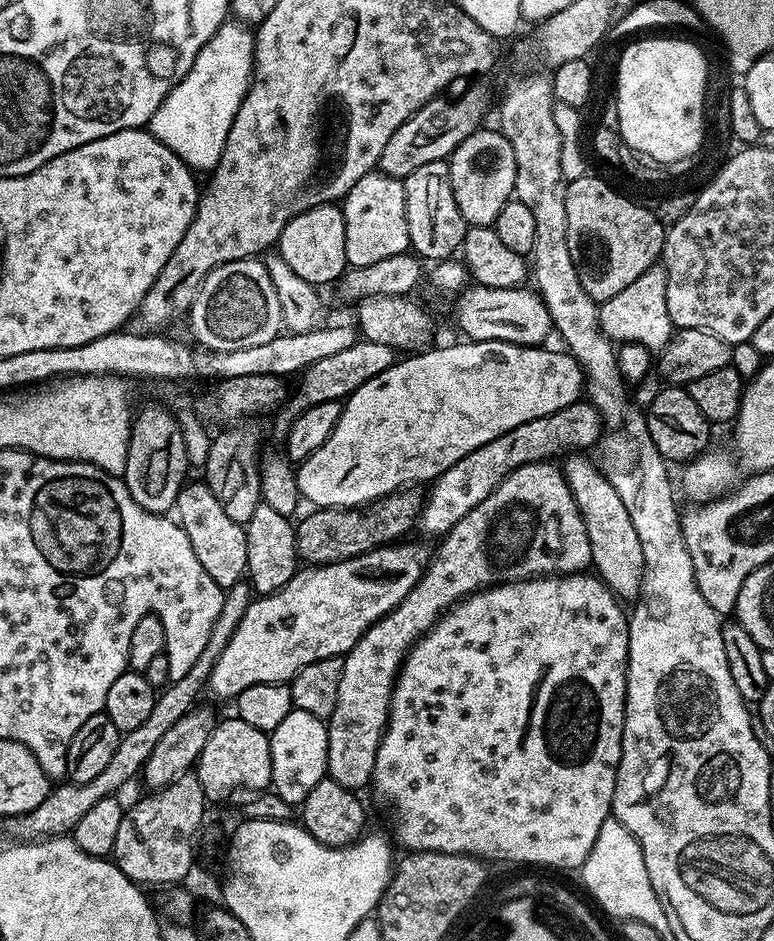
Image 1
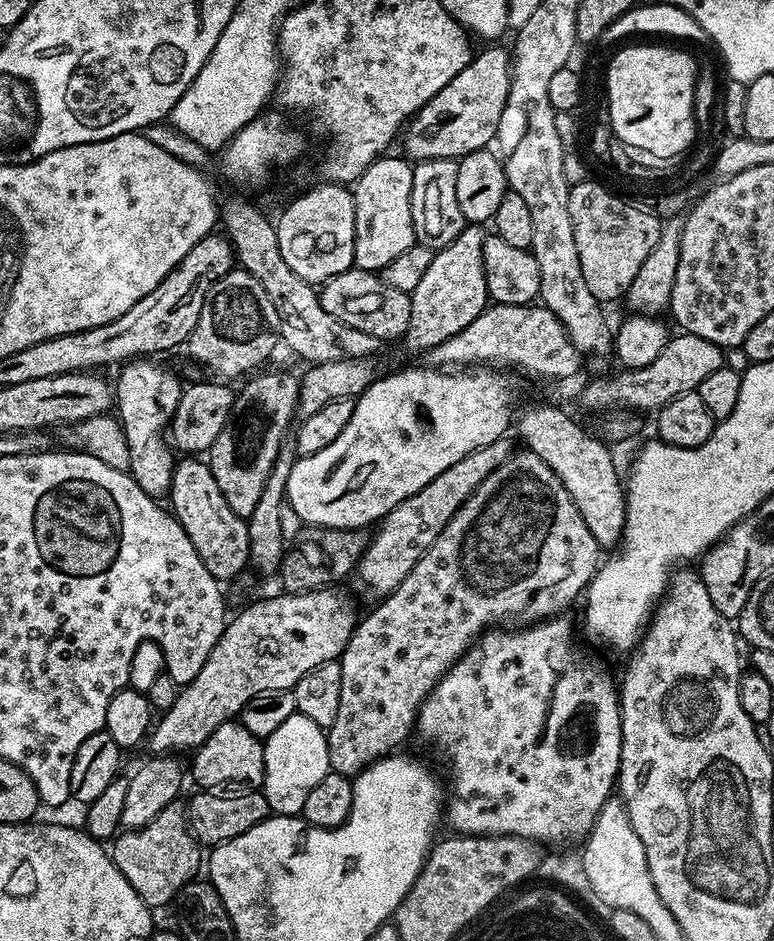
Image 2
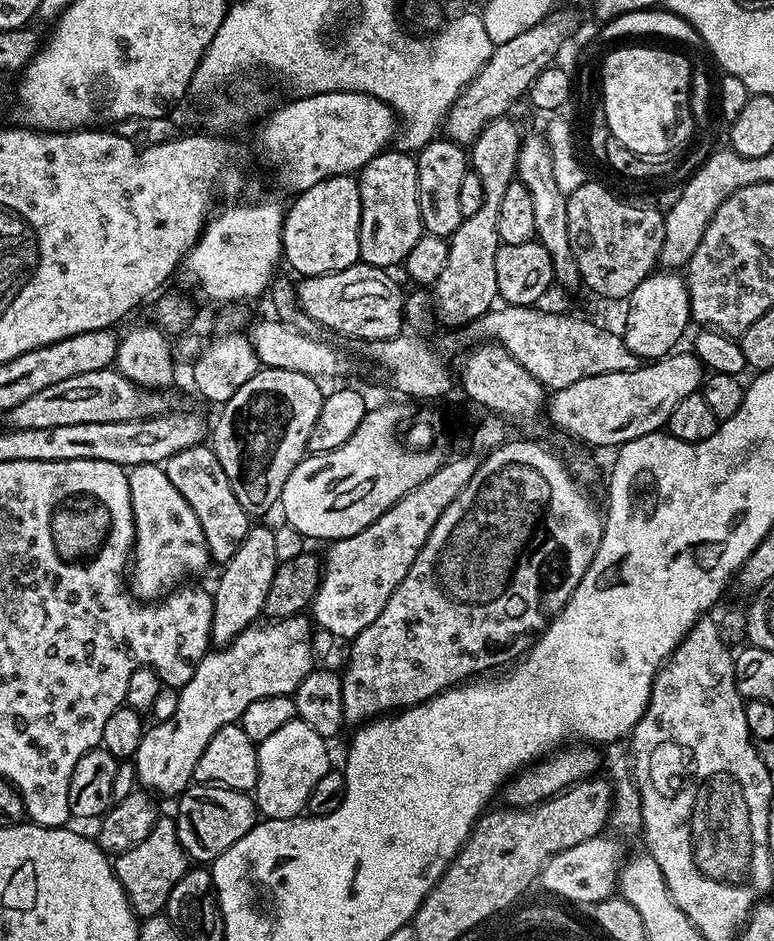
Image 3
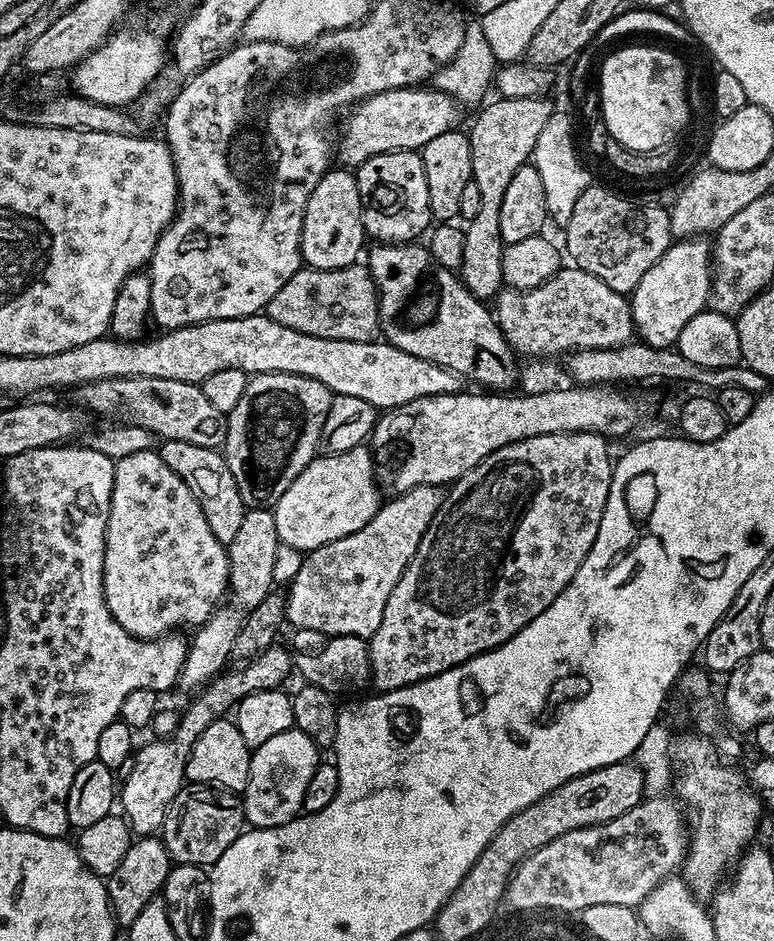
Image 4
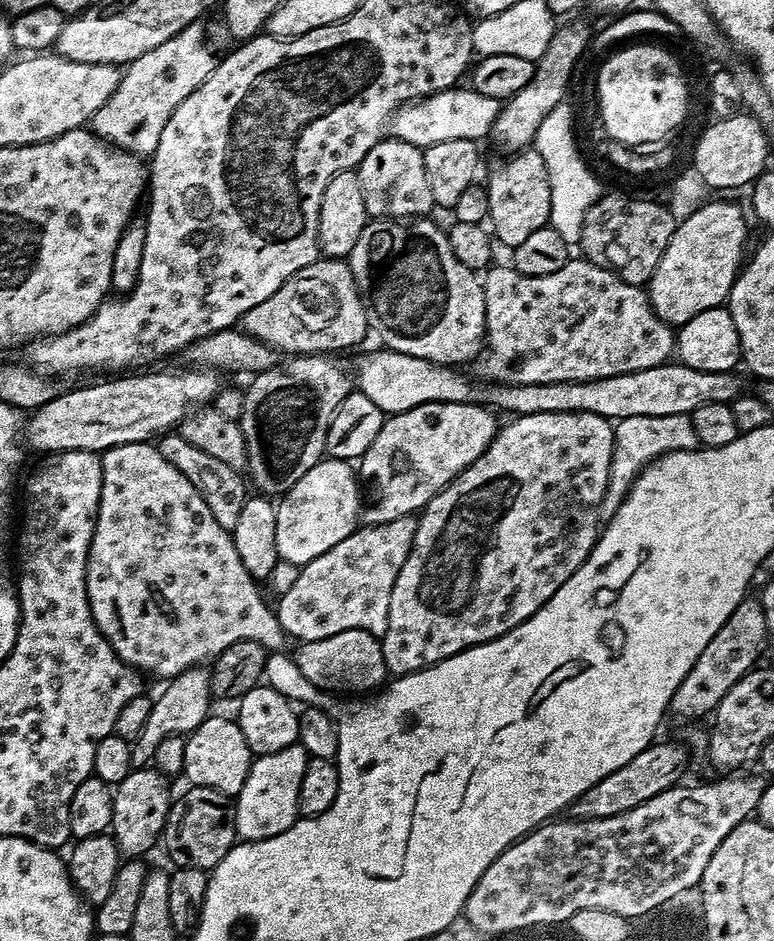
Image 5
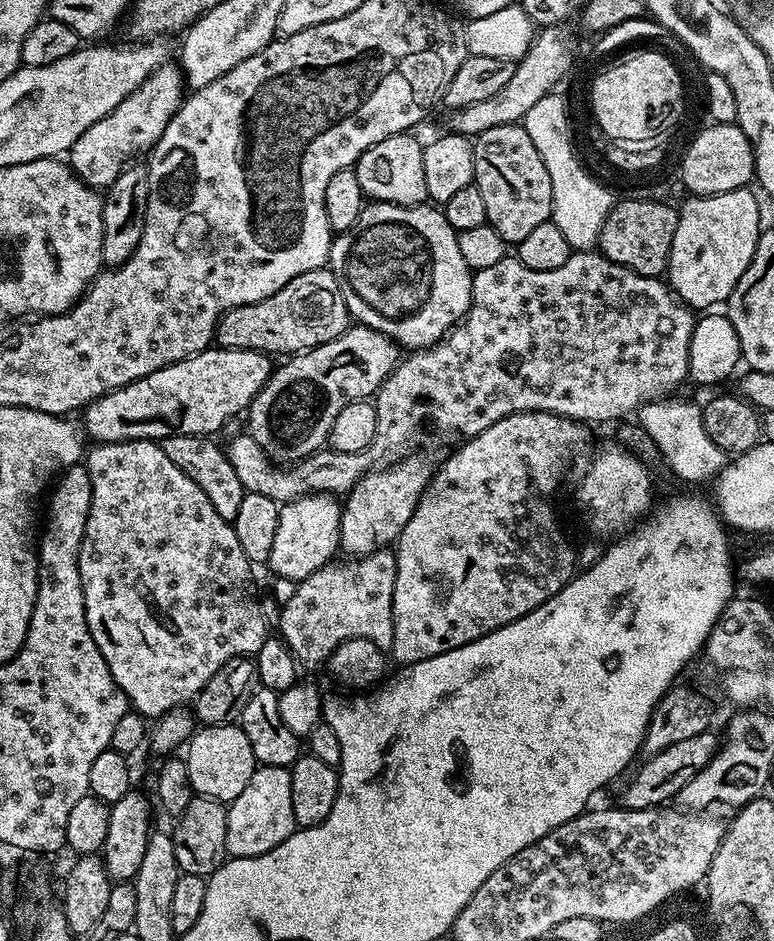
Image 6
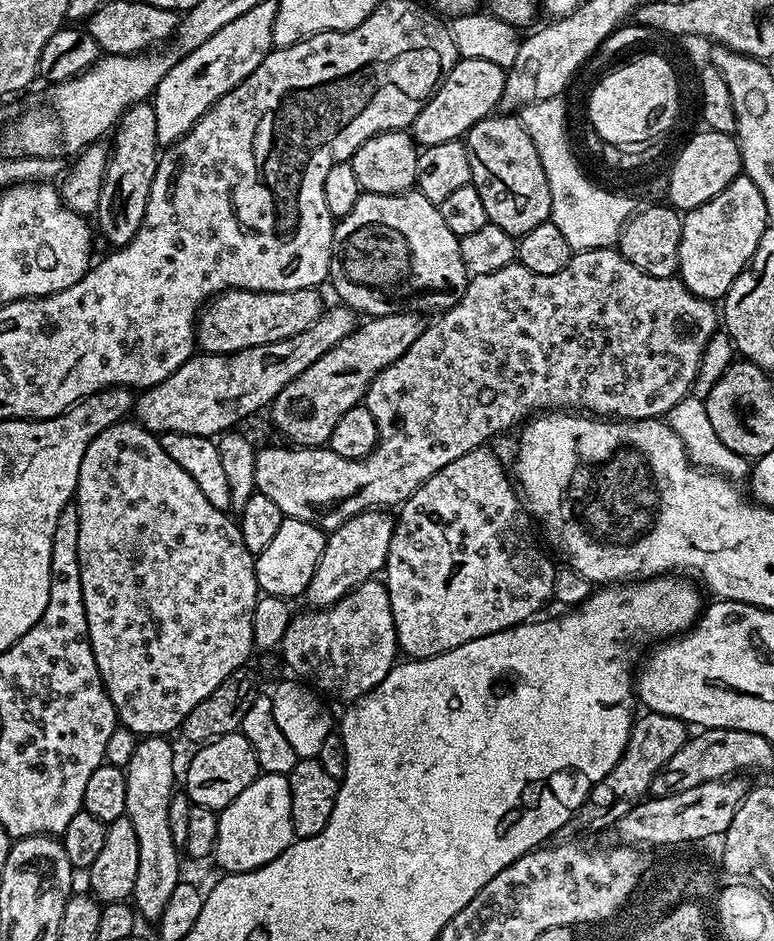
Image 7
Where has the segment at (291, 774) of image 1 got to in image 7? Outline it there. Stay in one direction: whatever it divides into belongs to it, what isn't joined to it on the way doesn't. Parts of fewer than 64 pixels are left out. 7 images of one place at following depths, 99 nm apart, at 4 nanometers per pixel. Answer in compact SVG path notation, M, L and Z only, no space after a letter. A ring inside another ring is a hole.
M265 772L257 775L254 782L250 782L250 786L246 786L246 790L242 790L242 794L238 794L238 798L234 798L234 802L230 802L230 806L219 809L218 812L218 838L216 839L216 851L214 853L214 861L225 873L230 872L249 872L258 866L266 866L266 862L274 862L274 858L278 858L278 854L282 854L282 850L286 850L292 845L294 839L294 826L290 818L290 786L288 785L287 776L282 774L270 774Z

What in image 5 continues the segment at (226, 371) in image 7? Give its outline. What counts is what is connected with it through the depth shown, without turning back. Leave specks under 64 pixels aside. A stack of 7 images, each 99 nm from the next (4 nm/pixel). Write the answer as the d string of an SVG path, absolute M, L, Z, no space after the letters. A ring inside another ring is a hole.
M192 368L188 372L144 372L141 376L120 376L117 380L104 380L101 384L88 384L85 388L61 391L50 402L31 413L26 420L26 444L29 449L44 454L62 452L95 452L103 454L108 448L119 444L142 444L155 441L171 433L185 416L197 406L208 406L222 389L215 371Z

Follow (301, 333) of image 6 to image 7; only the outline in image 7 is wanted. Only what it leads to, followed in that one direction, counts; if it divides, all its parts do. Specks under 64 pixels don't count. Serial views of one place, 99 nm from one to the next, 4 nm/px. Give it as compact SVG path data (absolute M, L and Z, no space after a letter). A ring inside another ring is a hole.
M233 288L230 292L222 292L213 296L200 309L196 321L195 334L199 351L214 356L225 356L228 352L240 352L244 348L253 348L263 344L273 344L279 340L290 338L294 334L312 328L314 322L326 311L326 303L319 296L316 288L299 288L289 292L247 292L241 288Z

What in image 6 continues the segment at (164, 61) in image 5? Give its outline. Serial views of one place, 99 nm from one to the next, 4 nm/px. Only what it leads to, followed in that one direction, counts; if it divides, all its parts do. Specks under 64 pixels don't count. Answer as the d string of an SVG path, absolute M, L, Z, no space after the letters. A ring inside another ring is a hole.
M175 63L163 64L154 70L130 93L106 118L98 118L78 142L66 153L67 163L72 165L72 171L88 185L89 188L106 190L118 178L118 174L127 168L130 161L139 152L147 153L155 144L157 138L166 130L170 118L180 109L186 96L186 81L184 73Z

